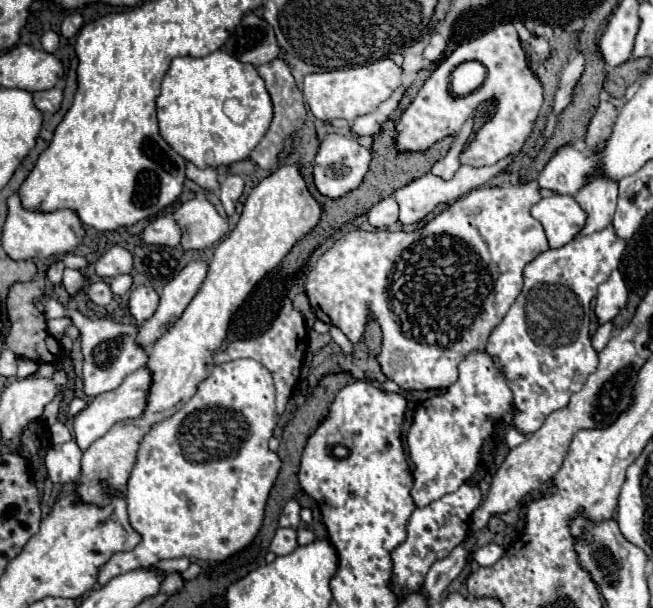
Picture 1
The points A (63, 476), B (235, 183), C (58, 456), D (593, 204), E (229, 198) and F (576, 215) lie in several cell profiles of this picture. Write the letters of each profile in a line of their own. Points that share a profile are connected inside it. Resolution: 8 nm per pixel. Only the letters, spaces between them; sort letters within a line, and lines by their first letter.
A C
B E
D
F

